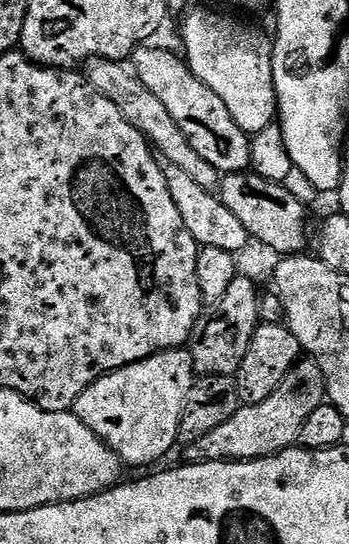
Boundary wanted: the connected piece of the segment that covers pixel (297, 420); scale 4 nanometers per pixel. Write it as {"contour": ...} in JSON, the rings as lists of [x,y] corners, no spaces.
{"contour":[[[309,357],[299,358],[298,362],[276,385],[272,397],[264,397],[256,405],[242,405],[224,425],[216,425],[212,433],[204,433],[200,441],[185,444],[186,463],[247,463],[253,459],[263,459],[278,455],[297,444],[300,429],[316,409],[327,402],[324,373]]]}

